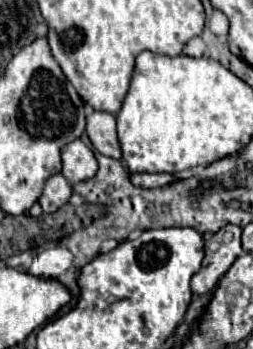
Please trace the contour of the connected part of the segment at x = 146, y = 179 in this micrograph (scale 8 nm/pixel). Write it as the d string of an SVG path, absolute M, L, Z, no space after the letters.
M131 174L131 184L139 188L163 188L173 182L171 174Z

